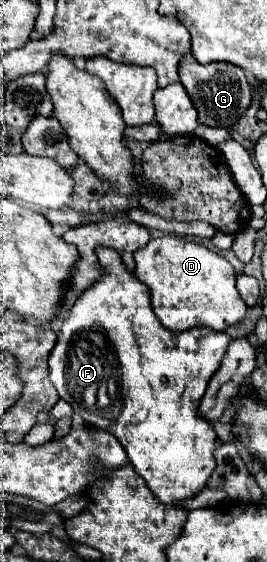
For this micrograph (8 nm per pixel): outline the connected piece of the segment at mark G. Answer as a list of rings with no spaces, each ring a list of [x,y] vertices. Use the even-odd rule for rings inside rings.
[[[189,54],[179,62],[179,78],[199,112],[199,122],[205,126],[231,128],[251,106],[251,86],[245,72],[233,64],[199,64]]]

